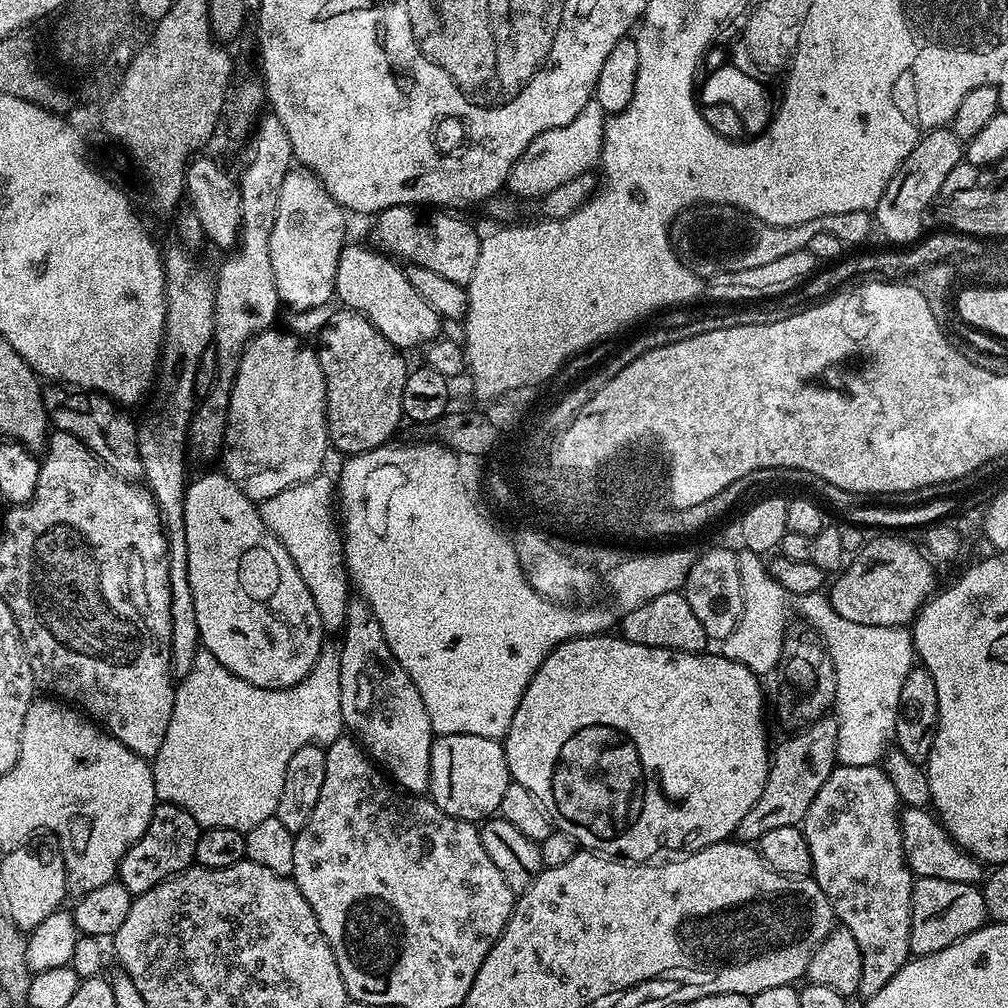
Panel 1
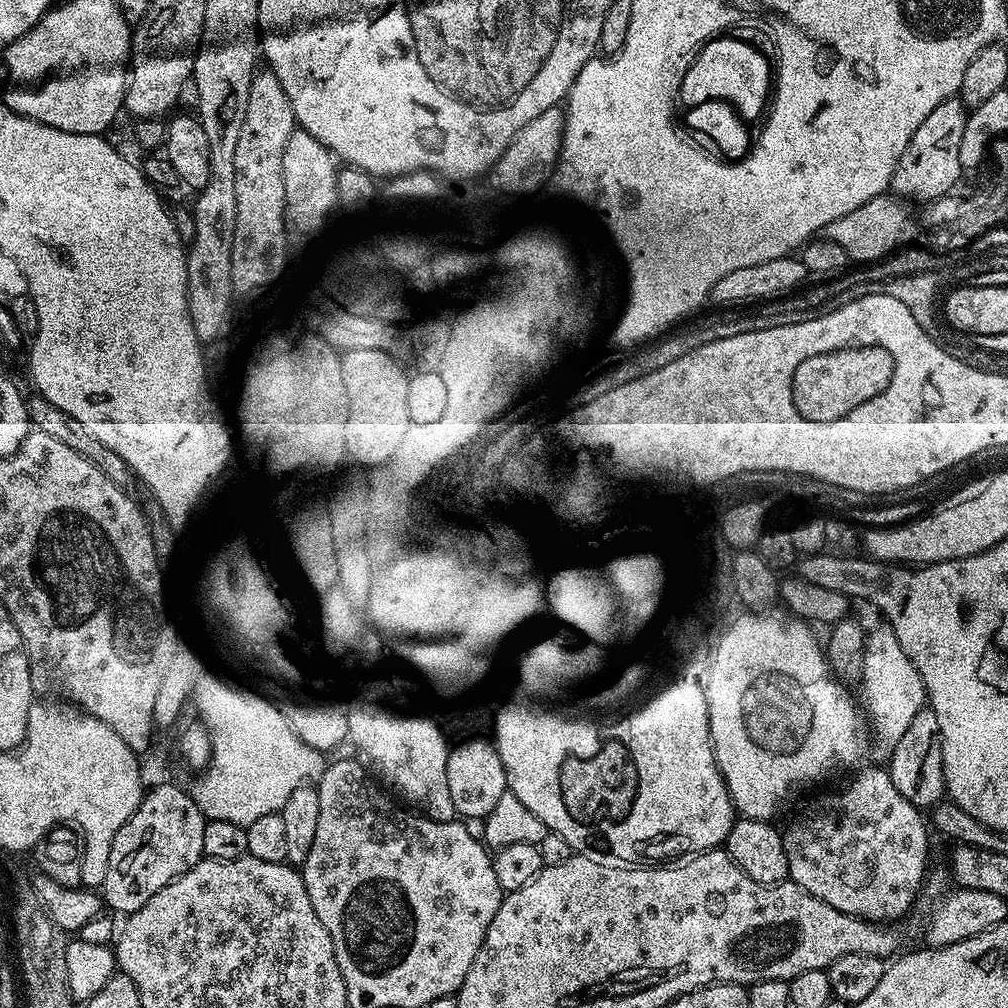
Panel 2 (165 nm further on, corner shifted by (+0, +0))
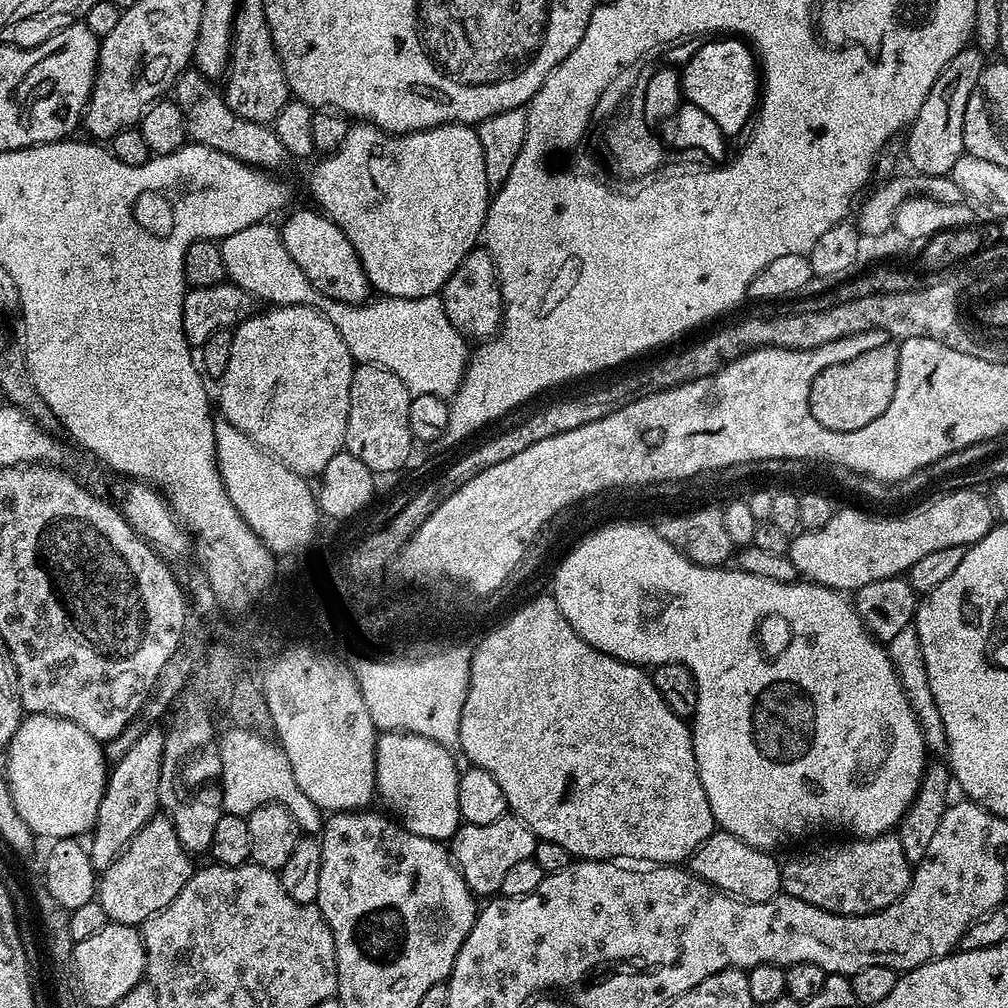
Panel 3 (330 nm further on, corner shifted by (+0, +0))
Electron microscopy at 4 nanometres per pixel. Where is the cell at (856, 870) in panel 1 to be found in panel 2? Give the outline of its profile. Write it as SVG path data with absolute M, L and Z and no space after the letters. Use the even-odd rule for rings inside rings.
M880 767L872 768L869 772L862 772L854 777L841 792L814 801L812 809L789 832L785 831L783 833L784 849L788 859L788 880L797 884L802 890L814 894L822 902L834 906L834 910L842 910L846 914L858 917L860 920L871 920L872 923L881 926L887 925L889 922L900 922L896 920L902 919L911 910L912 903L915 902L916 895L919 894L920 887L924 884L924 867L928 864L928 832L930 833L930 828L925 817L923 820L920 816L923 816L921 809L914 807L910 802L906 802L906 798L902 798L902 794L898 794L898 789L894 786L887 770Z

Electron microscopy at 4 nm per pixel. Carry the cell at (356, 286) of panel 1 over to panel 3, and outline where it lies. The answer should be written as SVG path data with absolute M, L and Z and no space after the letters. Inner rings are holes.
M319 211L296 212L280 228L280 237L294 262L324 296L347 304L363 304L370 296L366 270L350 238L340 227Z

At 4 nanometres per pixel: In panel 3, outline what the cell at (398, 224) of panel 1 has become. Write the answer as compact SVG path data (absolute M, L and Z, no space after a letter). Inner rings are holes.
M477 246L470 254L466 254L466 258L462 258L462 266L458 266L458 270L454 270L454 274L444 283L442 299L450 322L465 338L472 339L473 336L476 342L483 342L499 333L504 319L504 295L500 289L500 275L496 273L496 263L487 247Z

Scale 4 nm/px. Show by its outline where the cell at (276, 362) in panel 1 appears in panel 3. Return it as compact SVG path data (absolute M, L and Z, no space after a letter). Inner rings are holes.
M286 304L283 306L272 306L269 312L257 311L247 320L236 325L232 332L232 345L230 346L230 366L226 366L226 374L219 377L220 404L218 400L218 412L223 419L228 420L235 428L242 430L265 452L272 453L276 459L282 461L287 468L294 469L305 478L319 477L330 458L338 454L344 448L344 435L348 429L348 415L350 414L350 382L352 381L352 370L354 361L346 342L342 342L342 334L324 317L320 309L313 308L307 304Z

